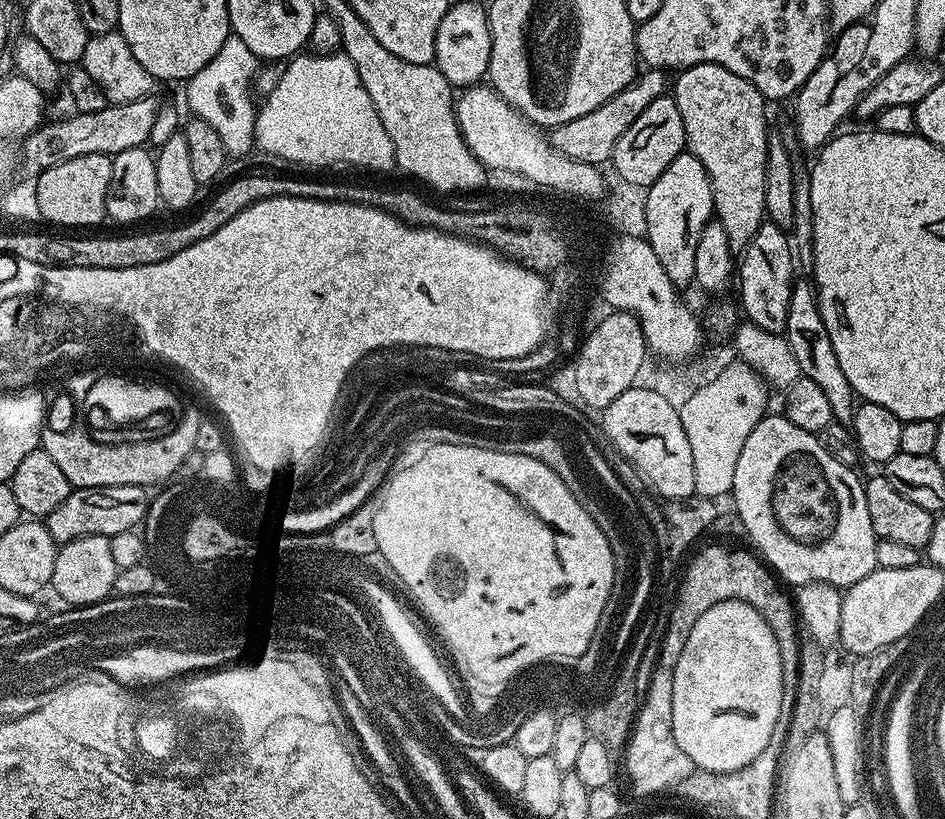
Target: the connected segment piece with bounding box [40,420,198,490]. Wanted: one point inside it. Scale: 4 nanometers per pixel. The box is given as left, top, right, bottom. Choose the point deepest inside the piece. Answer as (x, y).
(85, 466)

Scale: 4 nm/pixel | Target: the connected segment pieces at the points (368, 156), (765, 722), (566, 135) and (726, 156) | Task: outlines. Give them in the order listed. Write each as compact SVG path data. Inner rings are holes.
M297 54L283 65L278 84L263 97L264 105L261 103L256 113L255 147L292 164L353 164L372 172L393 171L394 145L378 118L354 62L345 54L304 55Z
M741 600L718 602L694 622L686 646L682 646L682 654L678 654L678 666L674 666L674 740L690 764L702 771L734 772L750 766L750 762L766 750L766 742L770 742L770 734L774 734L783 689L782 654L778 650L778 638L774 638L774 630L770 630L766 618Z
M660 70L641 71L626 90L602 102L598 110L590 110L590 114L582 114L582 118L574 118L574 122L566 122L551 129L550 143L571 160L597 166L607 165L611 161L614 146L618 146L618 138L622 138L622 134L626 134L626 130L638 122L642 110L646 110L650 102L665 95L664 76L665 73Z
M699 64L683 69L676 80L674 99L678 114L682 114L684 143L687 151L693 152L706 166L714 194L714 216L726 230L733 253L743 253L756 232L766 223L766 154L768 153L768 112L764 95L746 78L738 78L734 70L717 64Z

